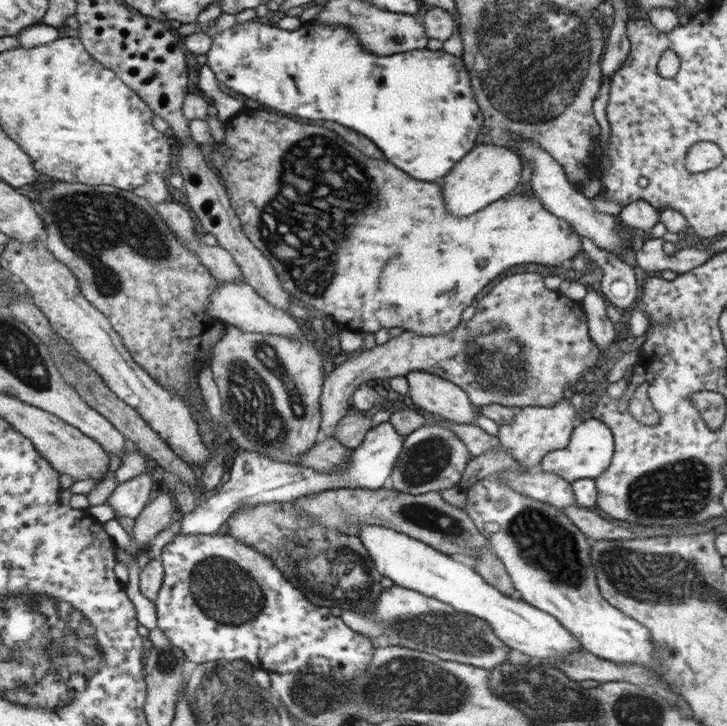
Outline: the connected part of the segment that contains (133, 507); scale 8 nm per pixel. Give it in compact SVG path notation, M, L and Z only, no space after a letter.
M150 473L141 474L138 478L118 485L106 501L116 509L117 518L137 519L143 510L153 501L154 478Z

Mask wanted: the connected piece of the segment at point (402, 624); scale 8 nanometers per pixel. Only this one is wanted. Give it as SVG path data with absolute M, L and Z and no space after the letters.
M394 585L388 590L382 590L373 610L344 610L341 618L355 631L367 637L388 636L388 646L423 650L438 658L481 667L488 671L492 671L496 666L503 667L503 662L509 661L510 646L506 646L506 643L498 638L485 620L401 586Z

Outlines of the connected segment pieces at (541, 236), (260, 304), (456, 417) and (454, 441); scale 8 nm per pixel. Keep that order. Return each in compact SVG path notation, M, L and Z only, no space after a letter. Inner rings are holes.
M259 109L241 111L227 121L225 125L224 140L222 140L221 144L210 147L207 157L210 158L211 164L218 169L218 174L221 174L222 180L226 183L230 203L233 204L237 217L241 218L242 230L249 237L250 242L253 242L254 246L258 246L257 249L262 254L266 254L266 258L270 258L270 264L277 271L279 278L284 283L286 290L290 291L290 294L294 294L298 300L305 302L312 311L323 311L334 320L335 324L348 331L354 330L364 334L367 332L375 334L384 328L402 328L404 331L410 331L416 333L416 335L442 335L459 326L458 322L462 318L462 310L474 302L474 296L490 280L494 280L496 276L500 276L502 272L512 268L512 264L561 266L564 260L570 260L578 256L578 254L584 253L580 235L572 229L566 219L558 218L557 215L546 210L534 194L526 196L521 192L516 192L516 194L510 196L510 199L502 198L500 201L493 202L494 206L488 206L486 210L482 210L482 214L474 214L474 218L452 218L444 210L444 198L442 198L442 190L440 190L438 184L418 182L418 180L410 178L406 172L402 172L400 168L392 166L390 162L374 160L374 158L368 158L368 156L360 154L354 146L344 142L336 132L332 132L328 128L308 126L308 124L290 120L290 117L286 115L278 116L278 114L264 112L264 110ZM220 145L229 148L229 157L223 155ZM312 210L314 210L314 242L312 242Z
M244 278L238 282L218 282L218 284L217 290L211 294L210 305L207 305L207 312L210 316L216 317L224 323L233 324L236 329L248 333L292 337L292 339L304 338L298 322L292 315L276 308L265 298L262 298Z
M414 371L408 373L405 377L408 381L406 399L412 406L428 410L441 419L454 421L458 424L477 426L476 410L474 410L468 395L459 386L449 380L424 371Z
M425 423L407 436L387 485L413 495L452 488L460 482L469 461L473 459L464 442L452 430L437 423Z

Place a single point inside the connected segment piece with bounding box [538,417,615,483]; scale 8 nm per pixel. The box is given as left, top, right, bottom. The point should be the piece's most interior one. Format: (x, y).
(588, 455)

